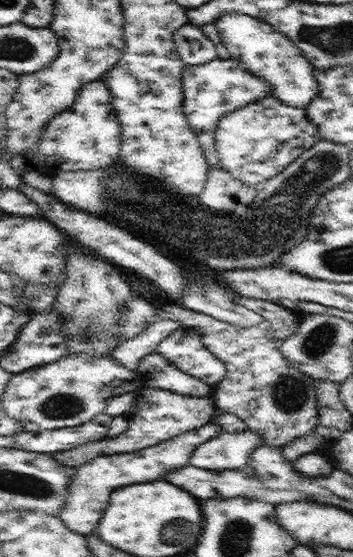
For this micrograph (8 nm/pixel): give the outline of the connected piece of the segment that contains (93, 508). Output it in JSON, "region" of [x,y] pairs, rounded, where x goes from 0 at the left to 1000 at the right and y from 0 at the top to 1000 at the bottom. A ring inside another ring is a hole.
{"region":[[[620,743],[575,768],[541,774],[487,786],[484,792],[467,792],[442,803],[416,803],[411,808],[360,813],[326,815],[326,819],[292,819],[275,822],[269,829],[246,829],[241,837],[212,842],[215,853],[198,869],[195,901],[176,916],[170,928],[201,946],[201,952],[246,961],[249,964],[275,955],[303,914],[312,910],[320,883],[343,873],[365,869],[394,869],[394,865],[433,865],[456,862],[473,855],[479,844],[507,844],[524,837],[544,835],[552,811],[561,804],[640,776],[629,763]]]}

